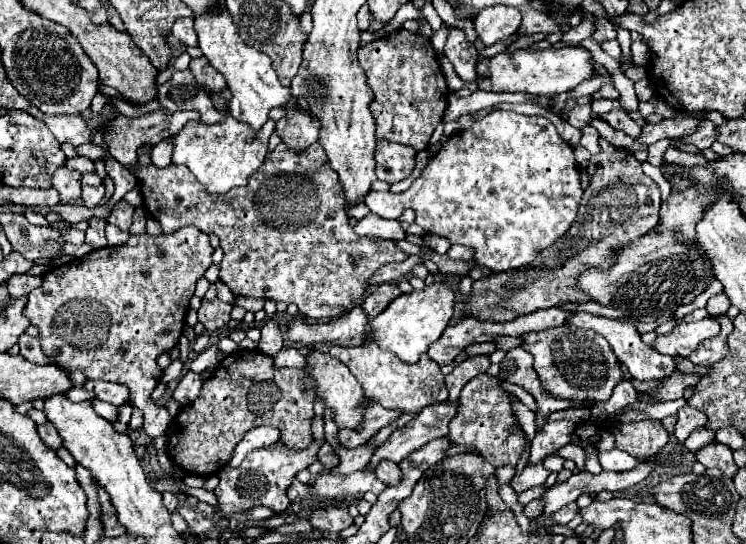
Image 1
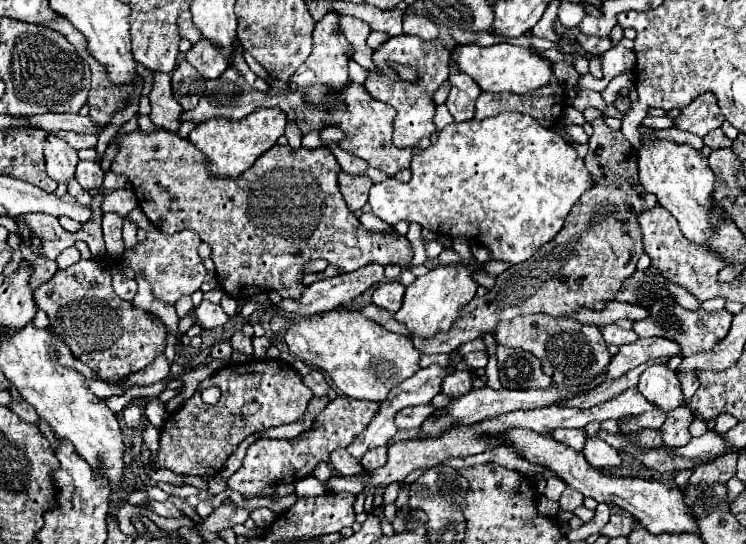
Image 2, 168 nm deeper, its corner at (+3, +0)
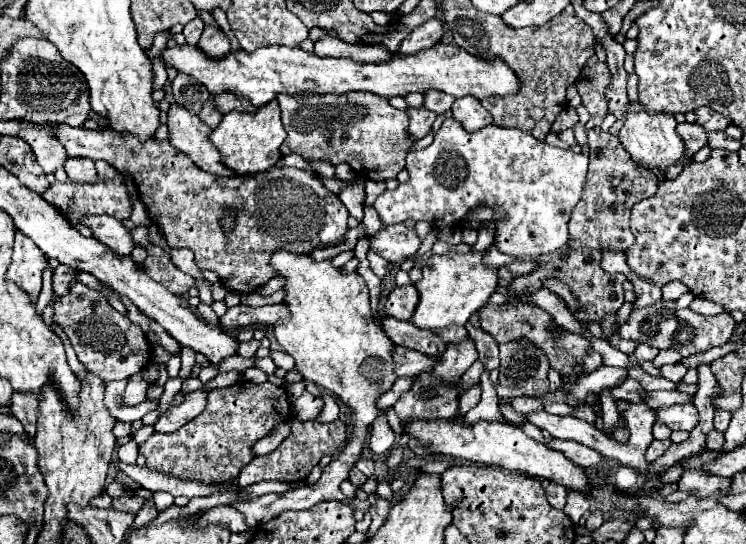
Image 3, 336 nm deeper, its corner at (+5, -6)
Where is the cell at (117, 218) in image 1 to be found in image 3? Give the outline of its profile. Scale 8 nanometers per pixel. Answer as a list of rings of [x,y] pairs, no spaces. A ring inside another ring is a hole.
[[[98,178],[94,184],[76,184],[72,180],[66,182],[52,182],[48,192],[42,194],[44,200],[48,200],[50,204],[54,204],[72,226],[78,224],[78,216],[82,214],[108,214],[114,216],[118,220],[124,220],[130,216],[130,200],[128,200],[128,192],[126,186],[122,182],[122,178],[114,178],[114,180],[102,180]]]

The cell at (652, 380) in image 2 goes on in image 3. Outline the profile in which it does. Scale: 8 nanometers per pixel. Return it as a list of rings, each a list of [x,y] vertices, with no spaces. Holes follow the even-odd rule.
[[[674,404],[654,408],[656,420],[666,424],[670,430],[692,430],[698,424],[698,412],[692,404]]]

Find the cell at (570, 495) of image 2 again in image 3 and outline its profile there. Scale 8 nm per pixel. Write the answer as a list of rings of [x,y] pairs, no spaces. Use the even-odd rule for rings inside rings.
[[[568,492],[568,498],[566,498],[566,506],[564,506],[564,514],[574,522],[578,524],[578,520],[582,518],[582,514],[588,510],[588,498],[582,494],[582,492]]]

